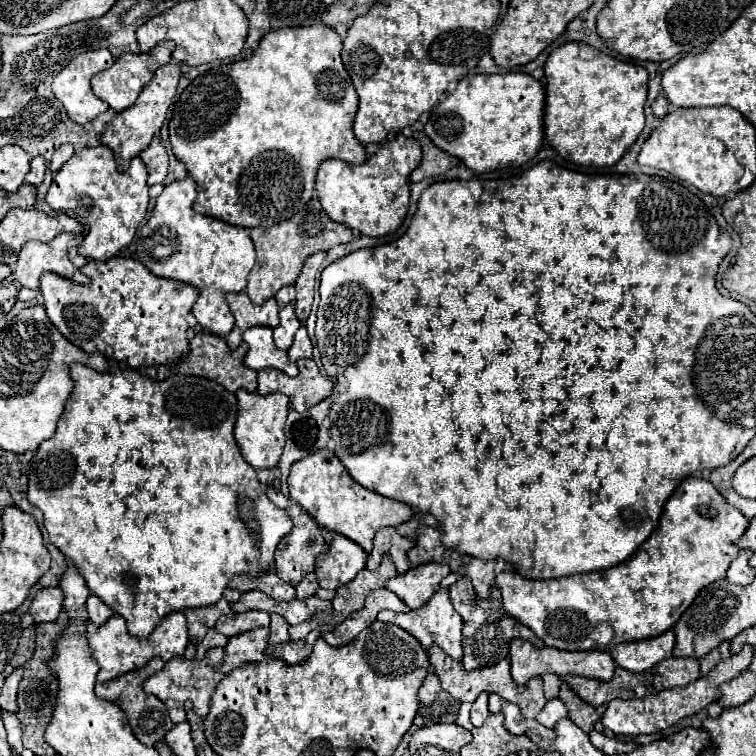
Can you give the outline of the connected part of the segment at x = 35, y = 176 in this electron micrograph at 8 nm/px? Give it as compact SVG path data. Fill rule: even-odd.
M42 156L32 158L30 172L26 174L26 182L32 184L32 186L38 186L44 180L44 174L46 174L46 160Z

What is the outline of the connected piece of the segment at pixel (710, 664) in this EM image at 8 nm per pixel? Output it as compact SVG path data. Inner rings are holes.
M718 650L708 652L704 658L700 658L700 672L702 672L702 674L708 674L720 660L722 660L722 656L720 656Z

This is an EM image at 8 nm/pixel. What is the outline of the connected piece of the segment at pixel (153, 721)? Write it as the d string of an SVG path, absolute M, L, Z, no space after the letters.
M152 658L152 662L148 662L148 666L136 670L136 672L128 672L128 674L124 674L124 676L118 676L118 678L110 680L110 682L102 682L102 684L98 682L98 684L96 684L96 696L98 696L98 698L104 698L104 700L110 700L110 702L114 702L116 706L120 706L120 708L124 710L126 718L128 718L128 724L130 724L134 736L136 736L140 742L148 744L148 746L152 746L152 744L158 742L158 740L164 740L164 736L166 736L166 734L170 732L170 728L174 726L174 722L172 722L170 716L168 716L168 710L166 710L164 702L160 702L156 696L146 694L146 692L142 690L144 680L150 678L152 674L160 672L162 668L164 668L164 660L162 660L162 658Z

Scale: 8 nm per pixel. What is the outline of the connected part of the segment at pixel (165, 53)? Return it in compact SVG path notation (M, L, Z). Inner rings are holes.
M164 40L160 44L156 44L150 52L144 52L144 54L134 54L134 52L126 52L122 54L114 64L112 68L108 68L106 72L100 72L92 78L92 90L98 98L102 98L104 102L110 104L110 108L114 112L122 112L124 108L132 106L138 98L138 94L142 92L142 88L148 84L148 80L154 76L154 72L168 64L170 62L170 54L174 50L174 44L172 40Z

